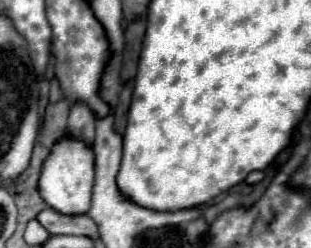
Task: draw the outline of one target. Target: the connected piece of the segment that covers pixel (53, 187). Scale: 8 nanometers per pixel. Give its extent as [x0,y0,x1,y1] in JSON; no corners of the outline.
[39,135,95,215]

